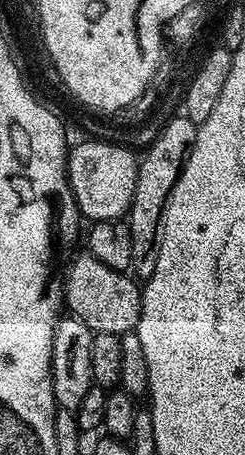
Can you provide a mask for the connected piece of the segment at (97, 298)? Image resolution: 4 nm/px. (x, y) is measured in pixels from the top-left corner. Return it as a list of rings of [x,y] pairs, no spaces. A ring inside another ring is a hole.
[[[87,251],[70,263],[63,276],[63,301],[67,309],[69,305],[68,312],[87,323],[94,333],[120,337],[123,333],[134,332],[141,318],[142,292],[142,286],[132,276],[107,267],[107,263],[99,263],[99,259]]]

